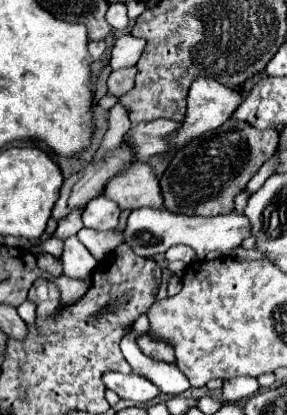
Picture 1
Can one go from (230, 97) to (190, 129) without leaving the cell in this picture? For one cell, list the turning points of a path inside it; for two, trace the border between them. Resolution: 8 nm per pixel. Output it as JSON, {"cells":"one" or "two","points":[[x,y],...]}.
{"cells":"one","points":[[192,129]]}

